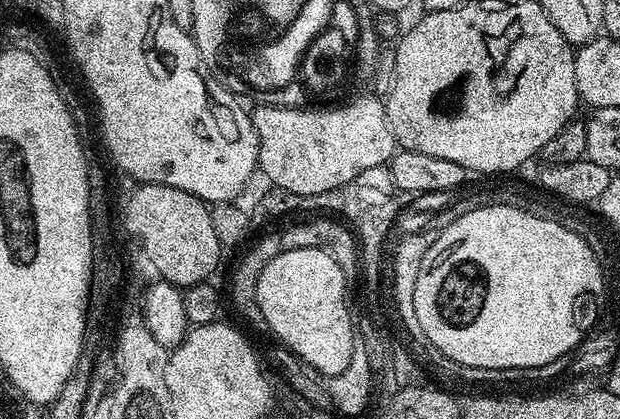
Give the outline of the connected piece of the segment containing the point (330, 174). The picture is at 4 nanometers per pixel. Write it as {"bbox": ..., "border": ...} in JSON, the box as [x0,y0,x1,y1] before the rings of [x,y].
{"bbox":[252,93,396,200],"border":[[[367,93],[363,98],[354,98],[343,106],[330,106],[327,110],[267,104],[260,104],[252,110],[254,131],[258,137],[258,170],[267,178],[267,183],[303,200],[355,181],[368,168],[387,165],[396,152],[396,143],[392,128],[388,124],[386,103],[381,97]]]}

